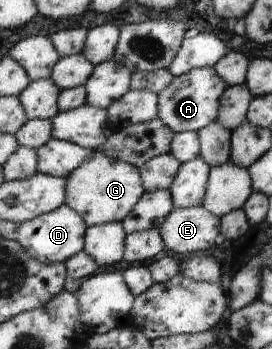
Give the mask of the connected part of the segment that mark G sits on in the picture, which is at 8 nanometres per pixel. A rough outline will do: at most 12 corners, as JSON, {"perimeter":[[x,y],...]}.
{"perimeter":[[102,149],[69,179],[90,226],[125,221],[147,194],[140,168]]}

